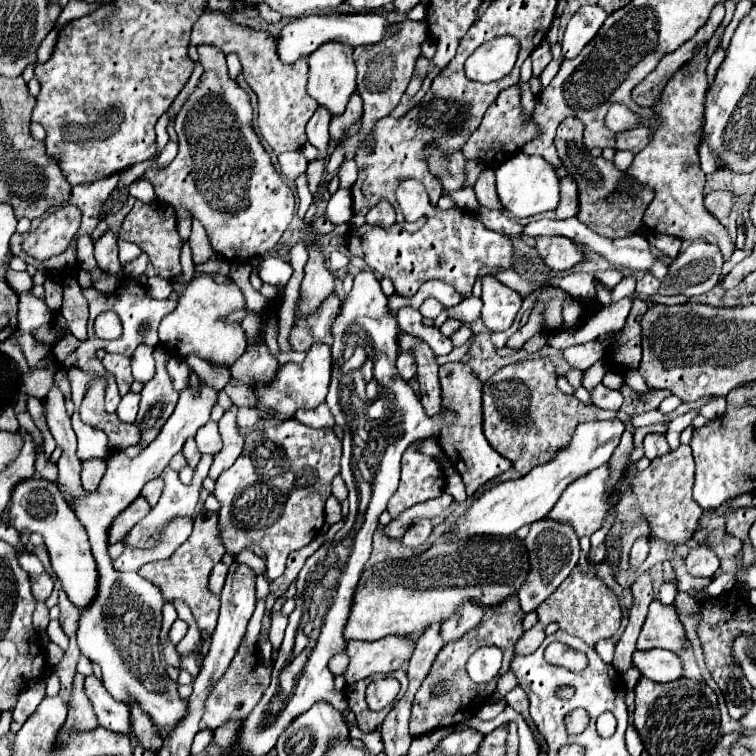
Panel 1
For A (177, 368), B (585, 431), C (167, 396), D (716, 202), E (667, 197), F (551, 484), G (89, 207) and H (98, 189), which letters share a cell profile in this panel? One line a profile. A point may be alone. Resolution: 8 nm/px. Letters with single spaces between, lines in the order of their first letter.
A
B F
C
D
E
G H

